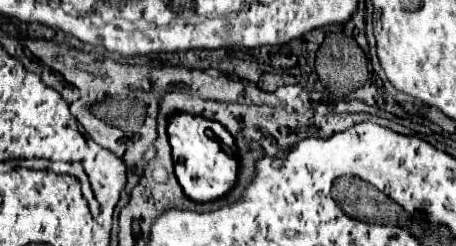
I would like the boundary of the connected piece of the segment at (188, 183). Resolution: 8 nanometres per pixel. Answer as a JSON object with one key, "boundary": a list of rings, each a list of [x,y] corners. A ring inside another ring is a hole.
{"boundary":[[[178,113],[168,123],[168,137],[172,145],[176,177],[190,201],[218,201],[226,197],[230,189],[236,187],[240,171],[238,147],[234,137],[226,133],[226,129],[220,123],[208,121],[204,117],[190,117],[188,113]]]}

